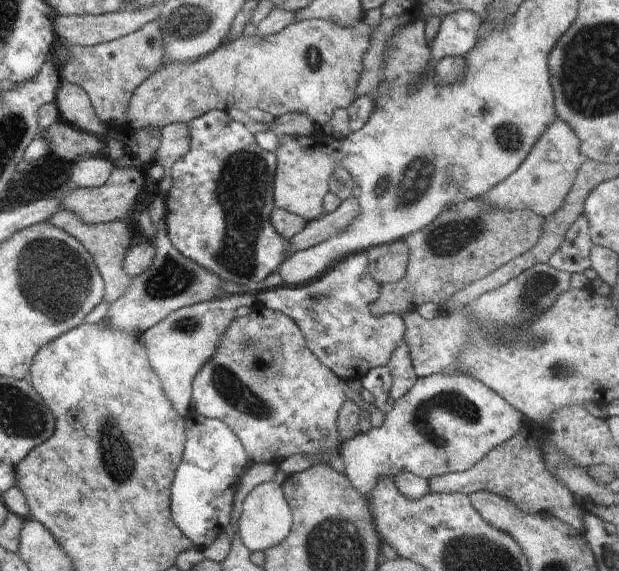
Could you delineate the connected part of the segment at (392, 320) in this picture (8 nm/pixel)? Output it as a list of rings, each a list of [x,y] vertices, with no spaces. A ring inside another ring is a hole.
[[[356,252],[353,254],[348,254],[346,257],[342,257],[341,260],[334,262],[331,265],[329,270],[324,271],[320,277],[313,279],[307,284],[302,284],[300,286],[288,286],[281,285],[275,288],[264,289],[258,292],[255,292],[257,297],[256,301],[258,307],[267,307],[274,309],[274,311],[282,311],[290,319],[293,319],[296,322],[296,325],[300,327],[303,336],[305,337],[308,349],[326,366],[330,371],[333,371],[339,378],[342,378],[345,381],[350,379],[362,379],[368,371],[374,369],[378,366],[386,366],[393,354],[393,351],[401,344],[405,334],[405,323],[404,320],[398,314],[386,314],[381,316],[375,316],[371,312],[371,303],[375,302],[380,297],[381,286],[379,283],[374,281],[374,278],[371,276],[370,270],[368,269],[368,258],[366,257],[365,252]]]

